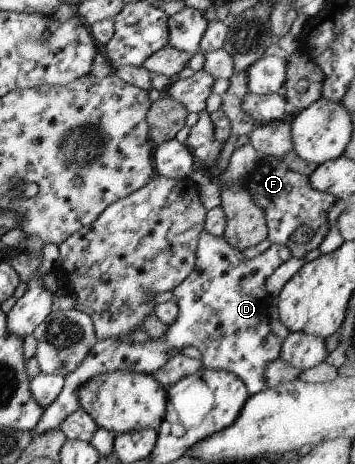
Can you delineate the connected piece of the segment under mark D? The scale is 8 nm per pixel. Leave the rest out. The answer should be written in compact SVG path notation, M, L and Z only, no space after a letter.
M202 230L195 249L193 270L171 291L178 306L174 323L167 326L158 340L148 339L144 344L128 339L98 340L80 365L65 375L60 393L43 409L38 423L30 431L31 437L55 430L65 417L79 408L75 393L87 379L116 370L153 374L169 357L189 345L200 352L202 367L229 371L241 379L248 396L262 391L266 364L279 357L282 343L268 326L267 311L271 297L265 290L265 279L290 257L287 247L270 244L260 255L246 259L240 250L230 247L224 238L211 236Z

